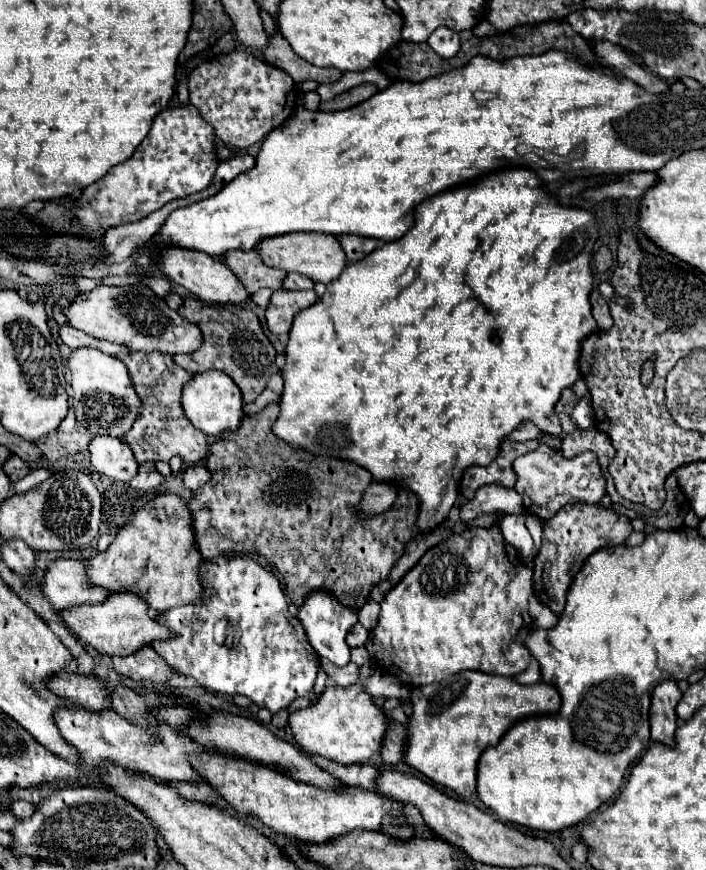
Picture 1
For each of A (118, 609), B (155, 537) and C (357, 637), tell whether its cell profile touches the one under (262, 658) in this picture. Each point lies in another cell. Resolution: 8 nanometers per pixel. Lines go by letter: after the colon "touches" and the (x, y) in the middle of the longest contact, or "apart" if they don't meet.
A: touches (166, 626)
B: touches (192, 603)
C: apart

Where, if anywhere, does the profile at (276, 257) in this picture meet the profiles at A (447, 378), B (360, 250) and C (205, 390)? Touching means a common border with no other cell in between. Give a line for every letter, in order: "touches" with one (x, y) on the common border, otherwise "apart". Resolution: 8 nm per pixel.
A: touches (337, 276)
B: touches (341, 247)
C: apart

